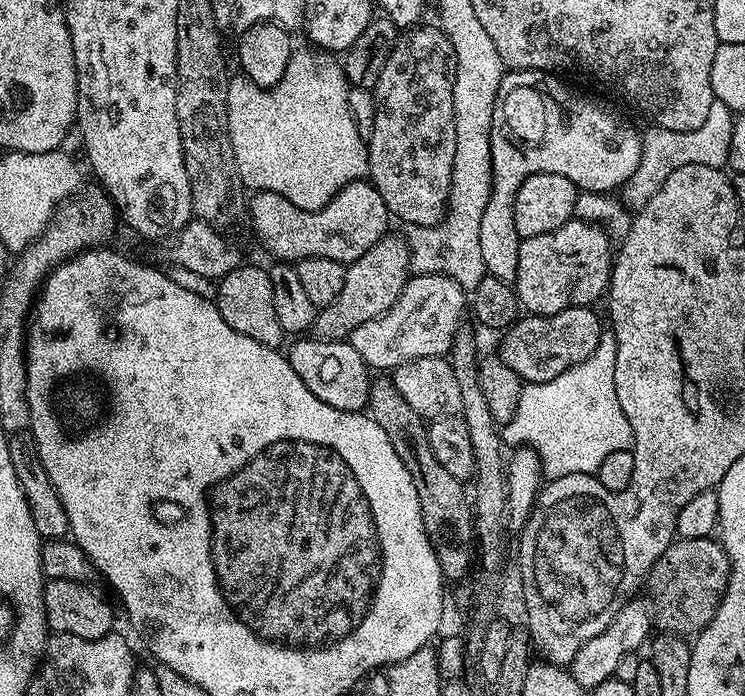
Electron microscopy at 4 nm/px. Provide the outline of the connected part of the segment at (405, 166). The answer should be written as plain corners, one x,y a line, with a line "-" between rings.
419,24
397,37
395,48
372,90
376,112
374,130
367,141
371,183
386,202
389,213
413,227
439,224
447,212
454,146
457,145
456,122
453,118
454,78
457,72
454,46
439,25
426,25

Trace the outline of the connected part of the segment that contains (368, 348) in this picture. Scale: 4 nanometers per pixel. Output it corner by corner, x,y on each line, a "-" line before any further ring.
416,274
409,279
402,294
378,318
362,322
354,330
350,343
368,363
369,369
394,370
414,358
430,358
451,353
457,332
461,331
466,314
466,289
448,276

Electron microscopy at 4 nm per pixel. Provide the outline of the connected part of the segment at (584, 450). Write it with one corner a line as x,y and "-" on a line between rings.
604,330
600,333
598,346
594,346
594,354
590,354
586,362
578,362
578,366
562,370
562,374
558,374
558,378
550,378
550,382
525,383
514,418
502,428
505,445
527,446
535,450
543,475
548,480
557,480
566,474
594,474
598,466
602,466
602,461
614,454
614,450
631,449
632,427
626,414
622,414
622,406
618,406
618,394
614,390
614,362
617,358
616,335
611,330

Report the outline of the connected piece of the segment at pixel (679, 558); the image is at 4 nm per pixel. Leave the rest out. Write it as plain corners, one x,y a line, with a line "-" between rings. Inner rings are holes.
712,536
698,538
676,538
670,547
654,562
646,577
651,611
654,613
654,624
661,633
675,634
685,638
698,634
712,621
724,591
728,585
728,555
719,539

